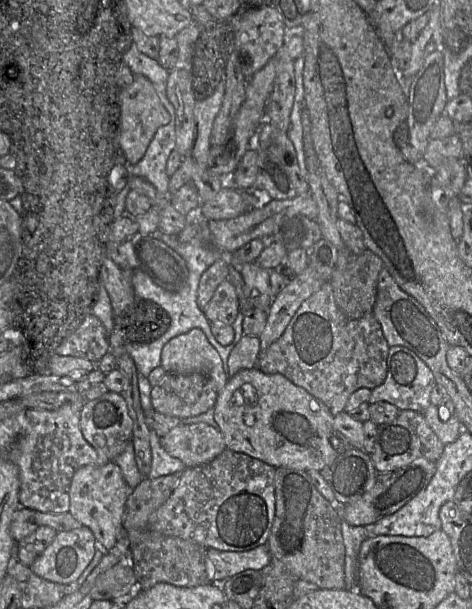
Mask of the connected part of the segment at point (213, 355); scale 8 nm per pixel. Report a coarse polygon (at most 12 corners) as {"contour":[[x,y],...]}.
{"contour":[[198,328],[164,345],[170,373],[228,381],[218,351]]}

